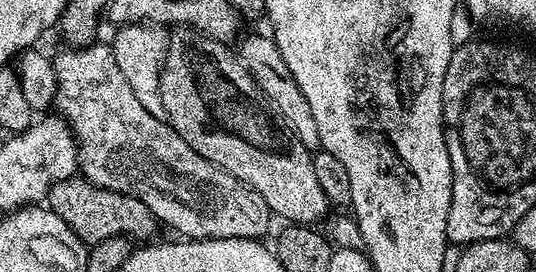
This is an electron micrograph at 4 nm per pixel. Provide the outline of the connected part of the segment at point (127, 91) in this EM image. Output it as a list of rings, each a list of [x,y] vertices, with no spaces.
[[[96,41],[90,47],[63,49],[59,56],[54,56],[53,62],[55,64],[55,103],[57,107],[60,107],[58,110],[61,112],[62,118],[70,123],[71,129],[75,133],[78,148],[78,170],[81,172],[82,178],[88,179],[90,183],[98,187],[104,187],[110,191],[120,191],[126,195],[137,197],[155,214],[156,220],[162,226],[164,223],[165,226],[172,227],[179,234],[176,236],[179,237],[186,237],[187,239],[259,239],[270,229],[273,216],[269,205],[265,205],[265,197],[261,197],[261,193],[257,193],[252,187],[245,185],[240,179],[233,177],[225,169],[221,169],[215,163],[211,163],[205,157],[201,157],[201,153],[194,151],[171,128],[170,123],[149,113],[149,110],[145,109],[140,101],[137,101],[136,94],[133,93],[133,89],[125,81],[124,74],[117,67],[112,48],[106,42],[103,44],[103,41]]]

